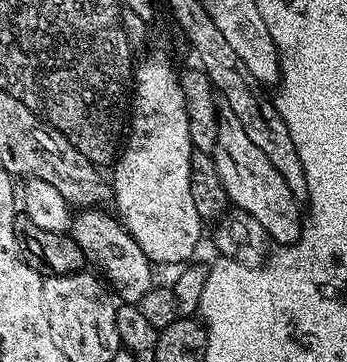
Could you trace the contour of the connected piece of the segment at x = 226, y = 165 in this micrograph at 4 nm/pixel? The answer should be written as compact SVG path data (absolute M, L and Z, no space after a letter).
M227 108L220 110L218 136L211 156L218 168L218 180L222 180L222 188L226 188L228 201L235 209L254 216L265 235L276 241L277 247L290 246L300 239L301 203L290 192L286 180L282 180L282 172L278 172L278 168L274 168L274 164L270 164L264 153L250 141L246 128L238 124L238 116Z

